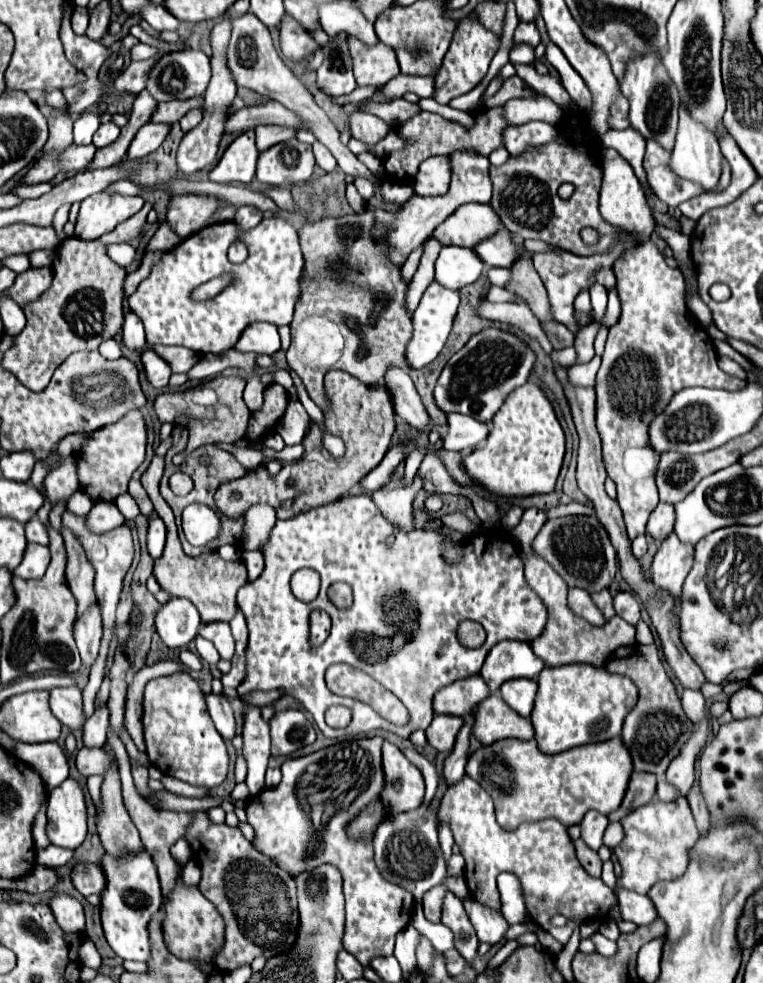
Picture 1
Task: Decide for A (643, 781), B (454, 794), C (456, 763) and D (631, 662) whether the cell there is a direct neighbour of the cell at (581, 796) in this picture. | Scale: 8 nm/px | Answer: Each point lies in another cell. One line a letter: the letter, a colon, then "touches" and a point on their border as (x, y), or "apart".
A: touches (623, 795)
B: touches (495, 812)
C: touches (466, 764)
D: touches (628, 752)

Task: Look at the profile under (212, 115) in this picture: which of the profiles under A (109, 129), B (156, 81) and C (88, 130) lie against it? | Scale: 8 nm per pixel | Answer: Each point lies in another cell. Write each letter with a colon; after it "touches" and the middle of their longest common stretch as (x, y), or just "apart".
A: apart
B: touches (209, 76)
C: apart

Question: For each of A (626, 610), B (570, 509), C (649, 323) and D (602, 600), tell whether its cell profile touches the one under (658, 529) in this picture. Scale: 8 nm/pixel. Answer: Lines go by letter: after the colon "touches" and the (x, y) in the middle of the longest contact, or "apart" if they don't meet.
A: apart
B: apart
C: touches (649, 516)
D: apart

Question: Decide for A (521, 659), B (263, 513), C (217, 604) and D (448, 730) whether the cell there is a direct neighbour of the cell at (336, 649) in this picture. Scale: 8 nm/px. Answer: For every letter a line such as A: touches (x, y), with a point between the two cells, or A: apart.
A: touches (499, 642)
B: touches (268, 534)
C: touches (237, 592)
D: touches (430, 723)

